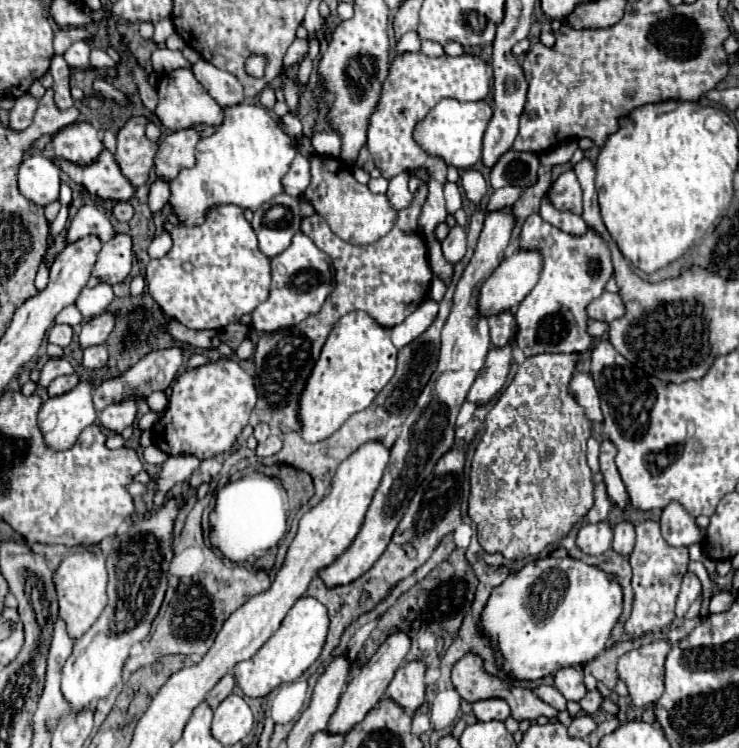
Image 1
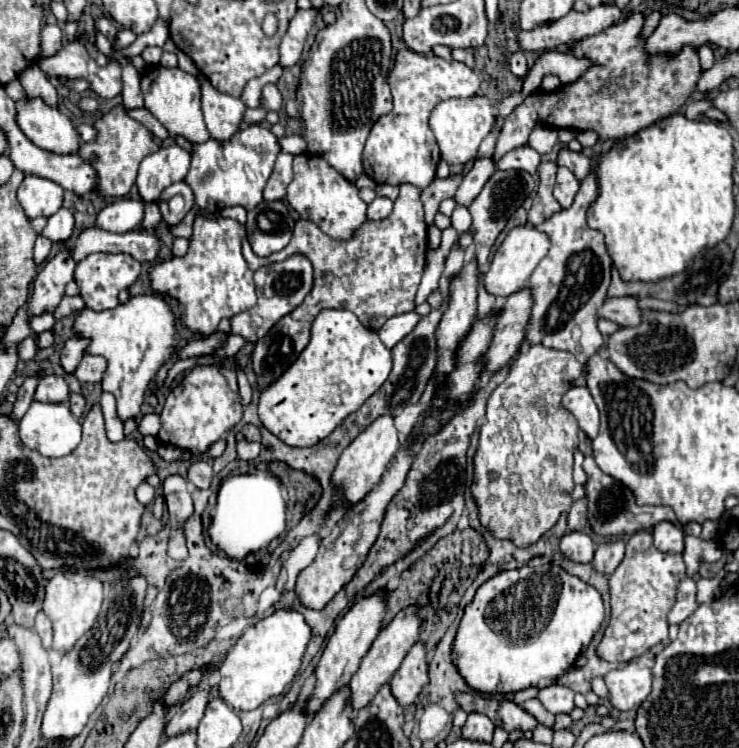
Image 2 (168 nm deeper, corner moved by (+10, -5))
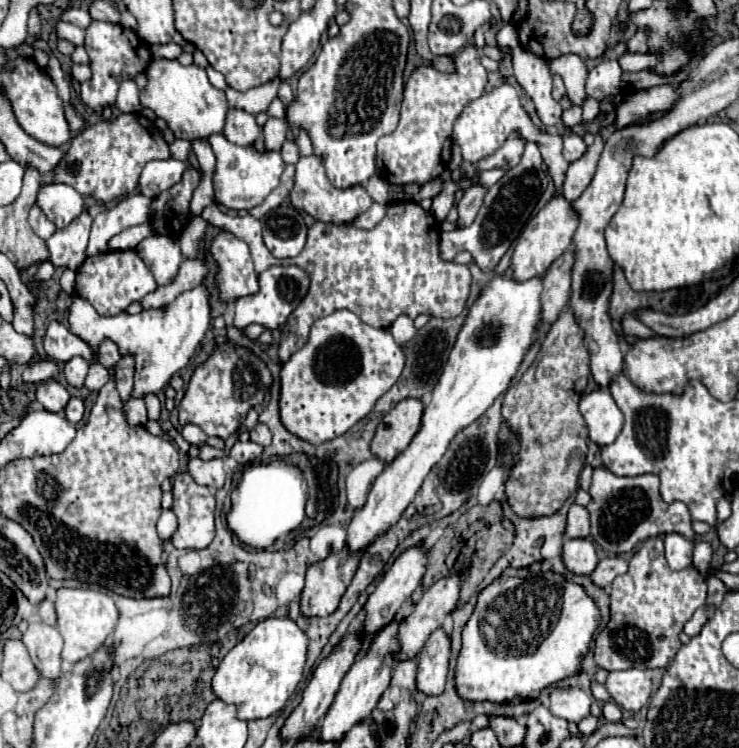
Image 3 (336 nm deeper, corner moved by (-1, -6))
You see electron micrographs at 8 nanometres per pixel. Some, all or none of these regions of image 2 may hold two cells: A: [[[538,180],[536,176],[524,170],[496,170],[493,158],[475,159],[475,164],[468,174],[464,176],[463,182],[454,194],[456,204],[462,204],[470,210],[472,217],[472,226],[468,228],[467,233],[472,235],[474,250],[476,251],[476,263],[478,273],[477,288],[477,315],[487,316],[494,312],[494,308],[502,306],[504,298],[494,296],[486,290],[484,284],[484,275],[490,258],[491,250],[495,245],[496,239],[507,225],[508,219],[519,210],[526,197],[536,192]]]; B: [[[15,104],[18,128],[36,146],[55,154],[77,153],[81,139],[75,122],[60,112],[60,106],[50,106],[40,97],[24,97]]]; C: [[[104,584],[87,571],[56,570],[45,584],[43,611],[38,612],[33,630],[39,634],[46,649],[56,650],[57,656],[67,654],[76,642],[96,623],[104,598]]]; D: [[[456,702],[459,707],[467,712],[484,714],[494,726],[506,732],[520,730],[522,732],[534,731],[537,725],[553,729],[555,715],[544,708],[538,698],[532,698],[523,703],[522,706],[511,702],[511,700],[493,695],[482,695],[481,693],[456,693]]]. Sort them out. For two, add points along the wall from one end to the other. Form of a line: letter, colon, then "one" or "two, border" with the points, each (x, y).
A: two, border (496, 170), (483, 184), (471, 204), (467, 207)
B: one
C: two, border (42, 611), (52, 627), (51, 649)
D: two, border (520, 707), (530, 715), (538, 724)

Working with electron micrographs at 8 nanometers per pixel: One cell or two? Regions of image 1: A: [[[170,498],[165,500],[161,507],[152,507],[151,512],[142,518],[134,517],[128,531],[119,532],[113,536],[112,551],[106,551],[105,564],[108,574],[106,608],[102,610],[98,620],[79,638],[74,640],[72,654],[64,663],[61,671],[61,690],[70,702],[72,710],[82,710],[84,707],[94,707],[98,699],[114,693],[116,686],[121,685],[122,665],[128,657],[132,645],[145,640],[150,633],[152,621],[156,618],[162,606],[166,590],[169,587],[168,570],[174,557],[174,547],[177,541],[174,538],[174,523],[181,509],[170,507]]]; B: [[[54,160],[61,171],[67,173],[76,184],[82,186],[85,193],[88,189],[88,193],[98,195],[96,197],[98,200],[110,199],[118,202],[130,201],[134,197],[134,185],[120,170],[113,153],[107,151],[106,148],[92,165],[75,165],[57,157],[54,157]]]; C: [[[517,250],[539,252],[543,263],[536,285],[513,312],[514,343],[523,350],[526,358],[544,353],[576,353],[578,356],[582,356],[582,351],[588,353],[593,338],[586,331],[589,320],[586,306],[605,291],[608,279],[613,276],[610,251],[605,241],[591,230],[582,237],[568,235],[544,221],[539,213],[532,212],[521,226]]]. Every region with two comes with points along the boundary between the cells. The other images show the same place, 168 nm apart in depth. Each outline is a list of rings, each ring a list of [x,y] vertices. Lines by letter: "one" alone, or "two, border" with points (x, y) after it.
A: one
B: one
C: one

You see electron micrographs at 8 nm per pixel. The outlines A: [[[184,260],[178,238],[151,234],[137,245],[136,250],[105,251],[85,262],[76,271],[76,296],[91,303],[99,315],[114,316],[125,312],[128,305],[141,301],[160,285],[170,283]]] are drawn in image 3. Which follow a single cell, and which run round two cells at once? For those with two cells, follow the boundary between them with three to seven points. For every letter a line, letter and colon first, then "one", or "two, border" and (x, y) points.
A: two, border (136, 250), (136, 254), (150, 271), (157, 286)

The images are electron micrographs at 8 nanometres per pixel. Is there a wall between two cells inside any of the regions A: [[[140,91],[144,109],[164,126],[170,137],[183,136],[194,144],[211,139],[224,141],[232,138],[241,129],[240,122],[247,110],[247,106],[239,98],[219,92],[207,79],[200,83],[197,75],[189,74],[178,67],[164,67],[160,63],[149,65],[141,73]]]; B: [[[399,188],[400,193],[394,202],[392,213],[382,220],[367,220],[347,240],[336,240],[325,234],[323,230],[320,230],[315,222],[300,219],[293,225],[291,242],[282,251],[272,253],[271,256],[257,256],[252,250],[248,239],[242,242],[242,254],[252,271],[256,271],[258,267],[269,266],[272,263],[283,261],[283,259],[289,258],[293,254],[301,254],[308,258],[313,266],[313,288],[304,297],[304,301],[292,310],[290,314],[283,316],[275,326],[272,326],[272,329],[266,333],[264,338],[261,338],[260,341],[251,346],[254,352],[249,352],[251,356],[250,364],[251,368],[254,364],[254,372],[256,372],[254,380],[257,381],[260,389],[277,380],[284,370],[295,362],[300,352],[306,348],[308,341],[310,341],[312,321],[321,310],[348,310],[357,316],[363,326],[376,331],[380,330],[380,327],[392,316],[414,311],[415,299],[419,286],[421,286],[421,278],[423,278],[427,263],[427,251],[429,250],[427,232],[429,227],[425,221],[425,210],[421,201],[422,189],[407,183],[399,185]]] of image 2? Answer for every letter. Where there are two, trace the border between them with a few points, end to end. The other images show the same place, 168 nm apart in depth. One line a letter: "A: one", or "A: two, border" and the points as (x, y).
A: two, border (201, 83), (200, 106), (204, 123), (211, 138)
B: one

